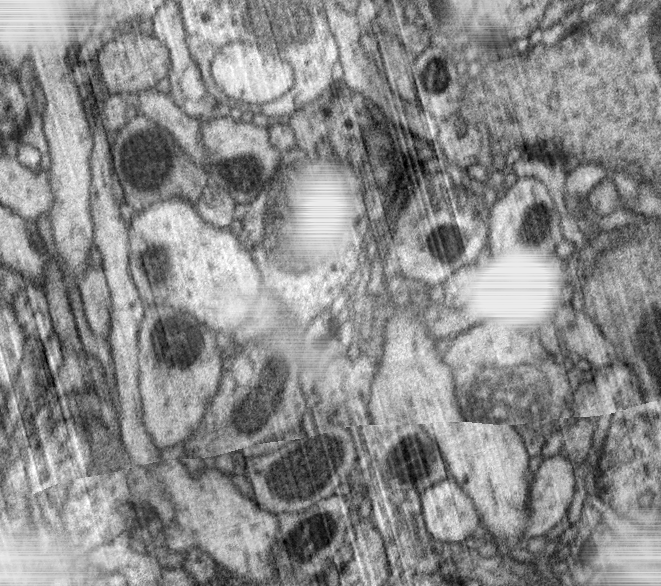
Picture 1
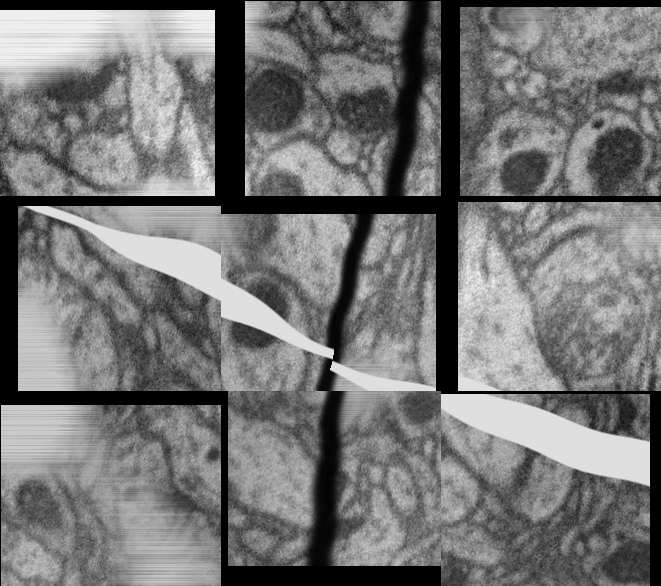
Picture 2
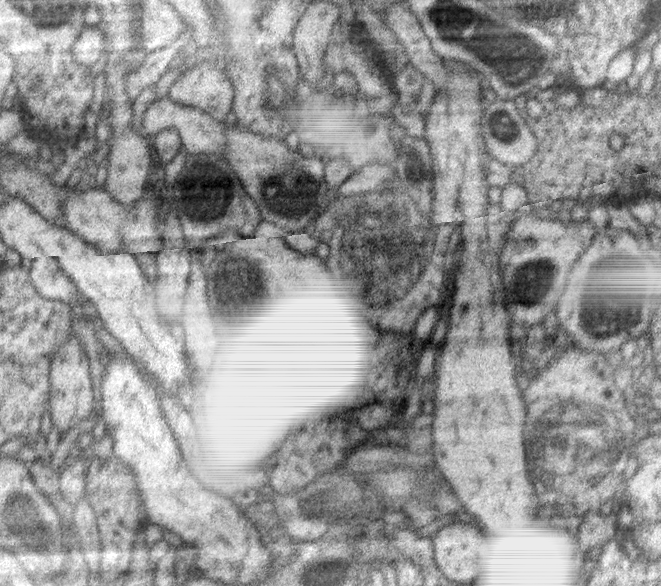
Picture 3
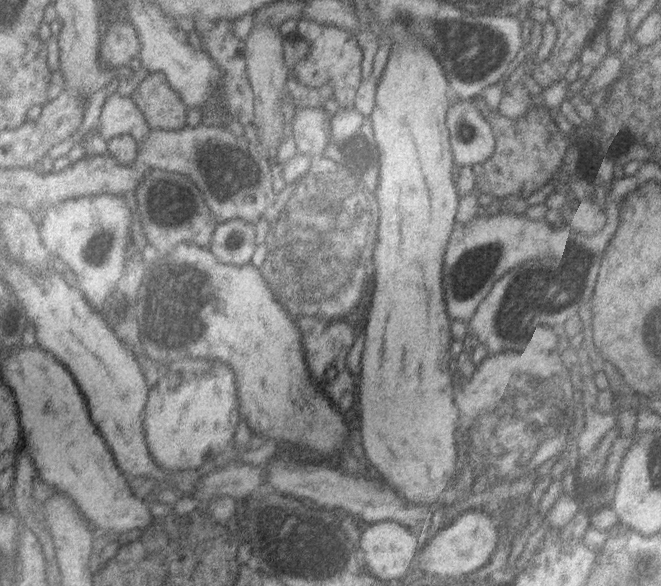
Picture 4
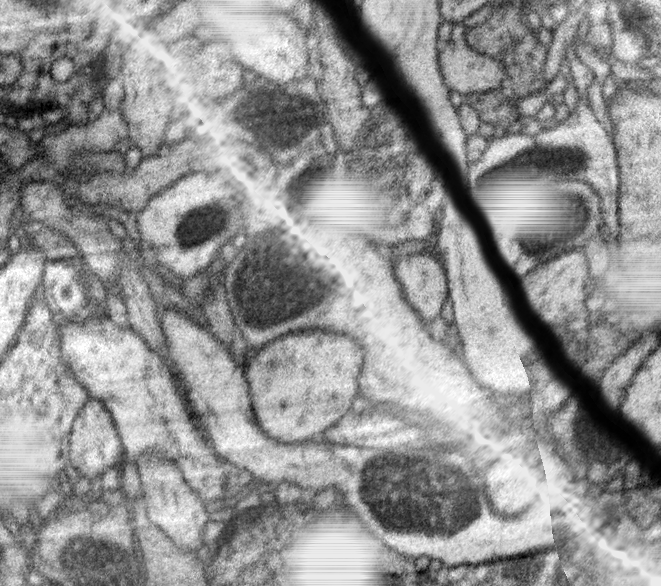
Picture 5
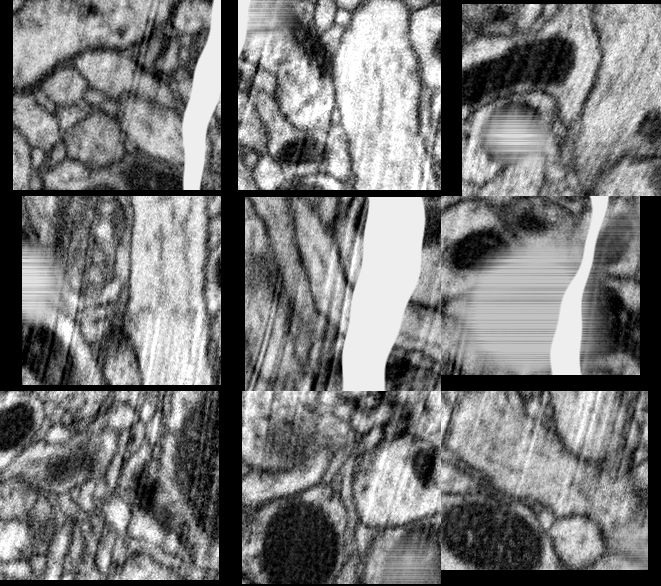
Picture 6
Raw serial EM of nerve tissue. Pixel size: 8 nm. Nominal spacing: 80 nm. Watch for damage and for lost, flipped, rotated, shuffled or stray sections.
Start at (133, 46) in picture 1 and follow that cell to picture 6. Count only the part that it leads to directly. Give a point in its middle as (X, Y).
(97, 142)

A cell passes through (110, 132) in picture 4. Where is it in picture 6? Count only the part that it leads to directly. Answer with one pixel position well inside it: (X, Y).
(19, 109)

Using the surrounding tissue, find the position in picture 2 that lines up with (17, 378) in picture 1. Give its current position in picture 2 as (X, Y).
(118, 379)

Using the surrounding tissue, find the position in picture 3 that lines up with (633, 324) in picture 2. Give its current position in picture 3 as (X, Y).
(613, 449)

